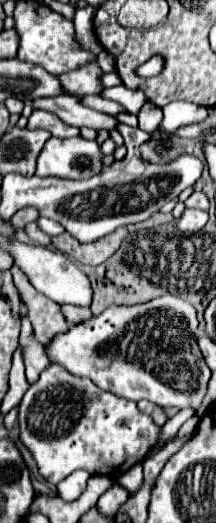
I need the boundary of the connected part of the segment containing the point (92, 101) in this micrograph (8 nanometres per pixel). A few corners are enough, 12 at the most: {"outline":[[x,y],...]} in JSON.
{"outline":[[87,96],[81,100],[85,106],[117,116],[127,112],[121,104]]}

